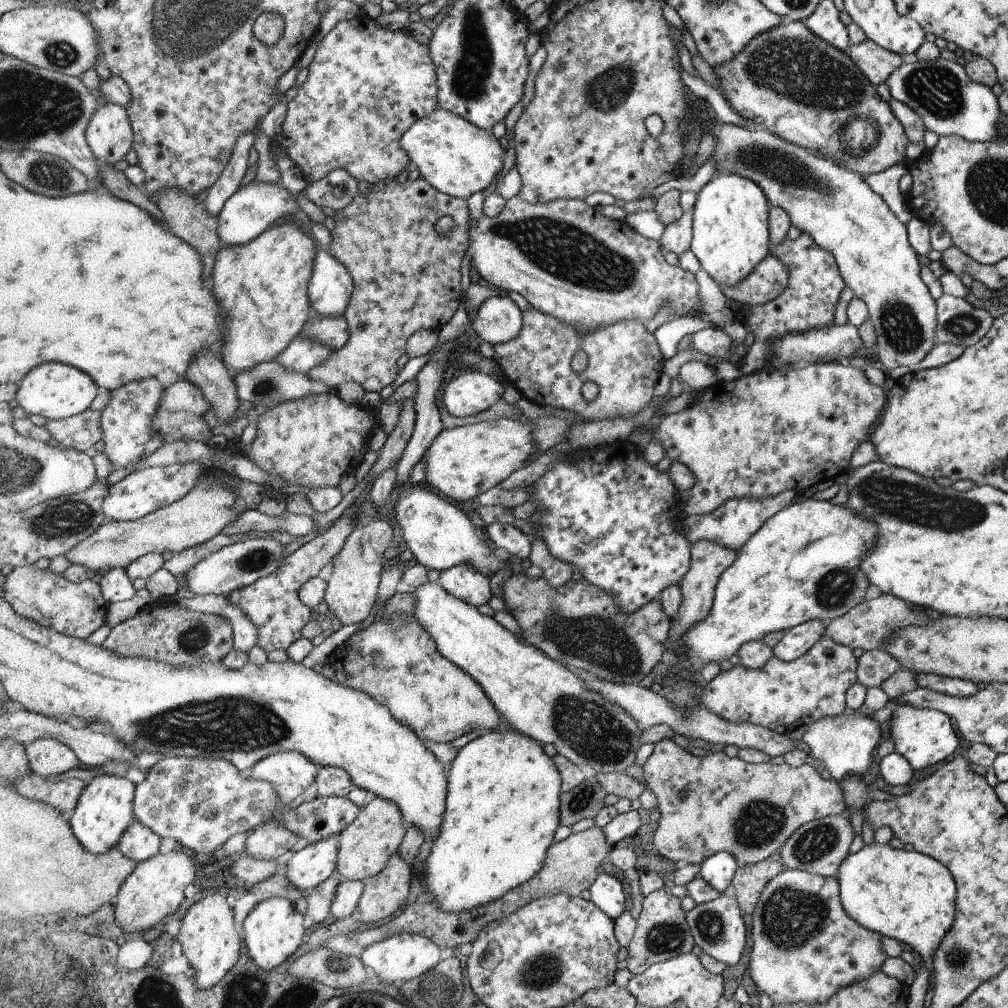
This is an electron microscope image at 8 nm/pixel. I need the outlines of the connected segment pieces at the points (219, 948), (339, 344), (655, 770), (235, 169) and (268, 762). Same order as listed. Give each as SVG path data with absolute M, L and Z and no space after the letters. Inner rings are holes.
M209 894L194 903L182 919L176 944L181 946L183 954L194 968L194 978L200 988L210 988L218 980L222 980L222 976L238 962L242 948L242 936L234 926L234 912L226 900L226 895Z
M316 315L302 327L299 336L337 351L349 342L349 325L344 315Z
M663 739L643 765L646 788L658 798L654 819L659 824L654 844L659 855L673 860L701 865L719 852L734 855L737 863L751 865L778 853L786 840L804 823L842 815L845 797L840 784L826 780L814 764L799 767L788 763L746 763L738 757L728 758L723 751L702 759L676 744ZM720 778L720 786L718 786ZM708 780L706 788L716 786L716 792L706 792L700 784ZM712 780L716 784L712 784Z
M254 133L241 136L235 145L233 156L229 160L224 174L210 188L204 202L213 215L218 215L226 201L242 186L244 176L246 176L246 171L249 168L248 151L253 146L254 139Z
M282 751L267 756L251 769L252 780L269 782L284 806L294 800L317 780L318 767L298 751Z

